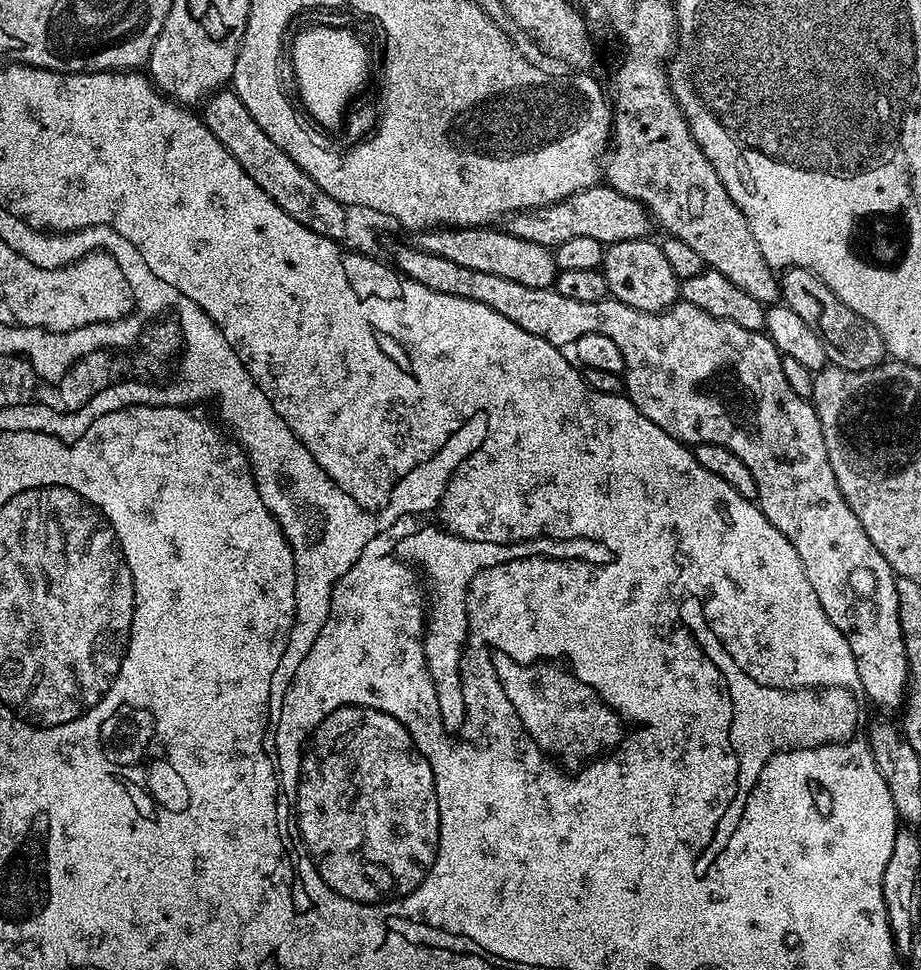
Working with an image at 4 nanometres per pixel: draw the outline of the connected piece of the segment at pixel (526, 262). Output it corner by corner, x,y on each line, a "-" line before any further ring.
441,226
417,231
415,236
415,247
426,250
426,254
438,254
438,258
458,262
458,266
467,266
469,270
482,270
482,274
498,274
498,278
510,278
510,282
522,282
522,286
535,288
550,288
556,283
558,269
553,249
538,246
538,242
514,238
514,234
499,227

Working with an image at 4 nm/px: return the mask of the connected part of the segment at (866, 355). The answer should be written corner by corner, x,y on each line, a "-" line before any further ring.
785,268
779,273
780,298
787,308
794,310
810,330
814,330
822,338
822,346
826,346
829,365
846,370
870,370
874,366
885,363
886,349
882,334
874,330
874,326
862,314
854,314
826,282
822,282
805,268

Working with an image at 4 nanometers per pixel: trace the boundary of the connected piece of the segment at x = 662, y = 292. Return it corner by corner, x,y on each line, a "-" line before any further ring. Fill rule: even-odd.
652,238
607,245
602,271
609,293
626,306
634,306
634,310
639,312
664,312
677,303
680,295
680,281
674,270
670,270
670,262
666,262
663,247
655,244

